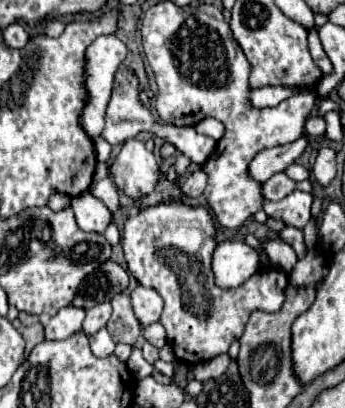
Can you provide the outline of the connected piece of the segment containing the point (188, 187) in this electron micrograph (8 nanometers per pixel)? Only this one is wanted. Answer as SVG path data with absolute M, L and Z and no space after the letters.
M195 168L195 170L187 176L187 180L183 182L181 190L183 190L185 194L189 194L191 198L197 198L197 196L205 190L205 186L207 186L207 174L203 172L203 168Z

